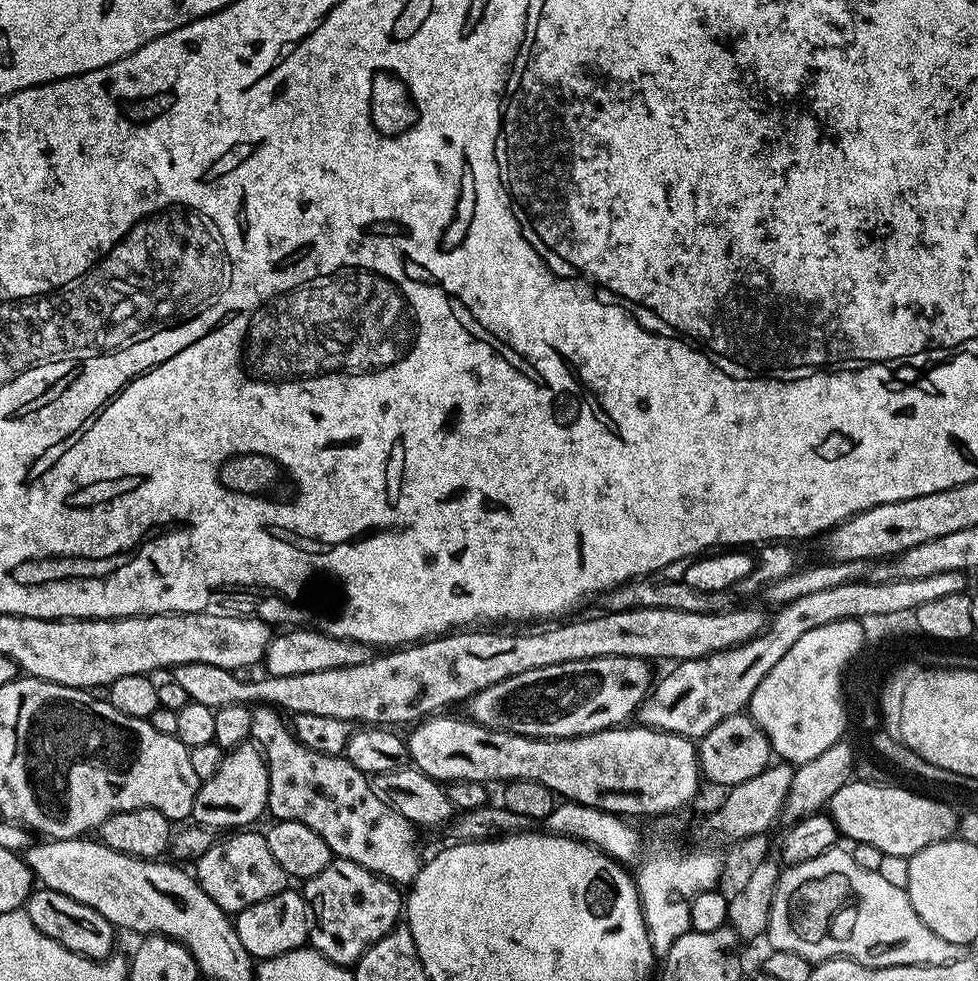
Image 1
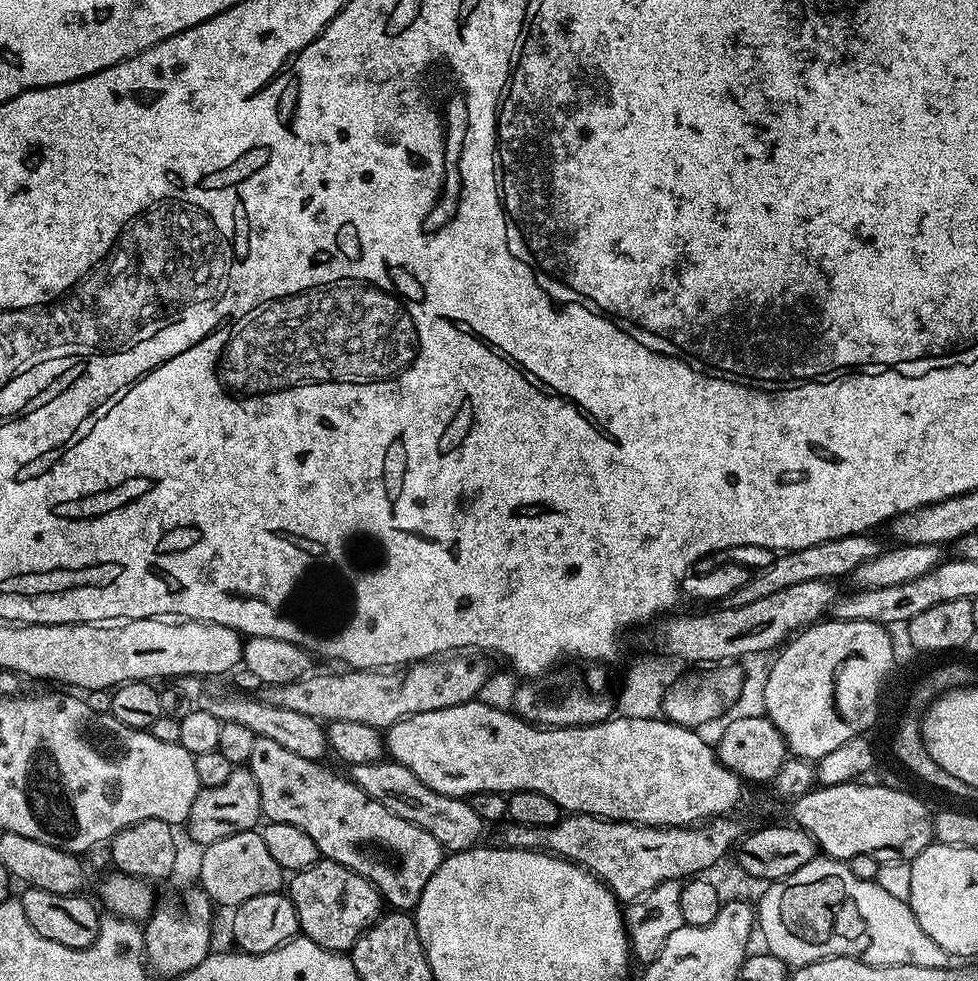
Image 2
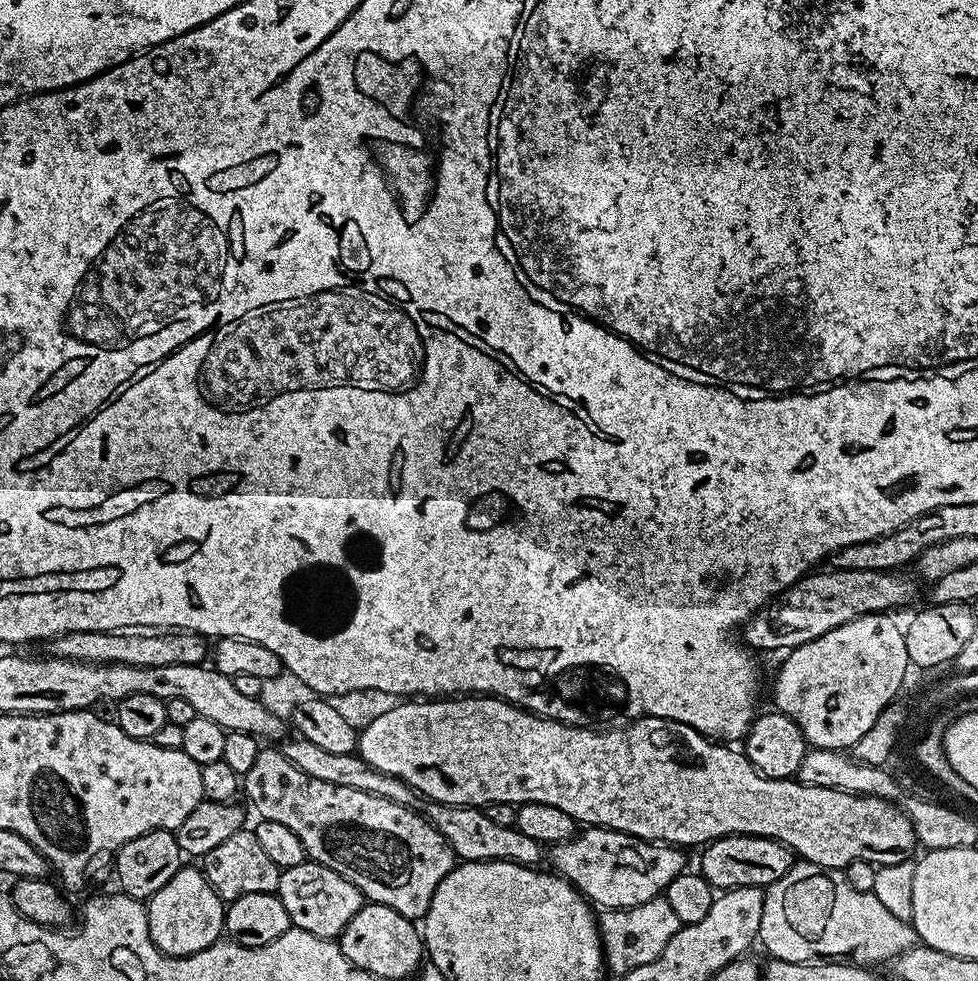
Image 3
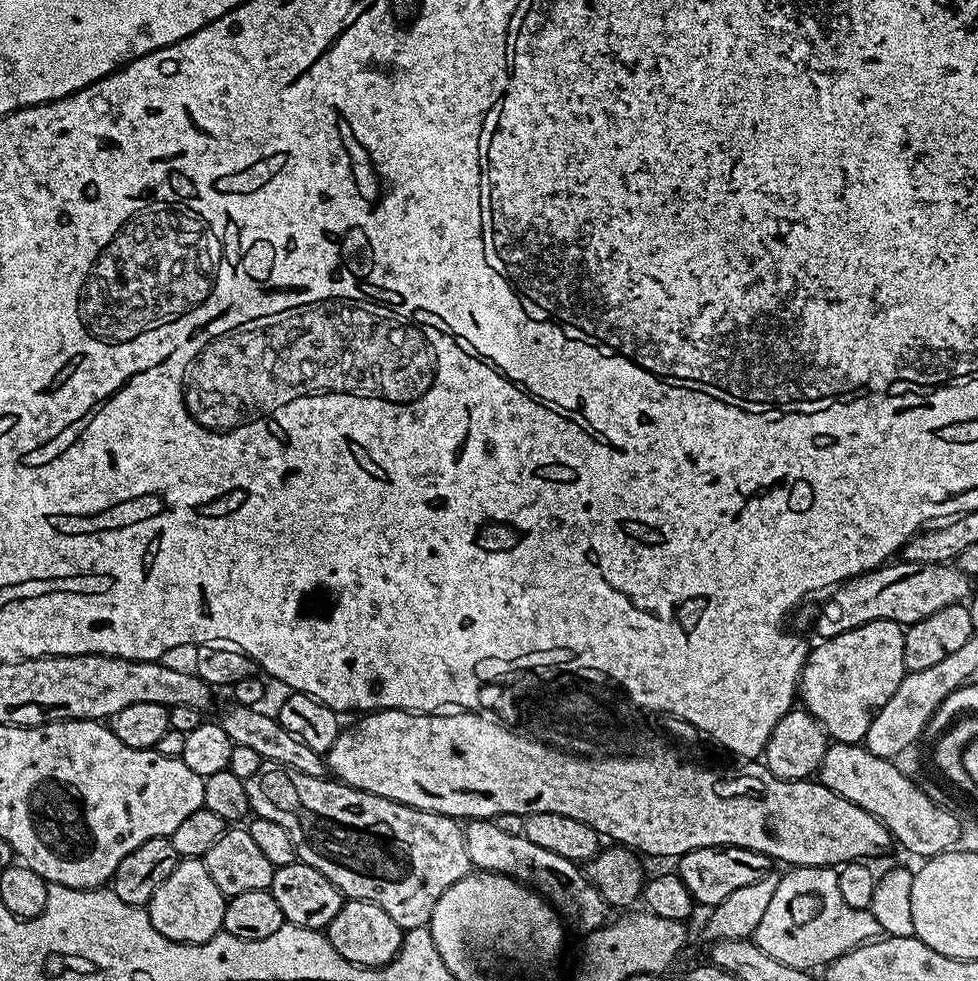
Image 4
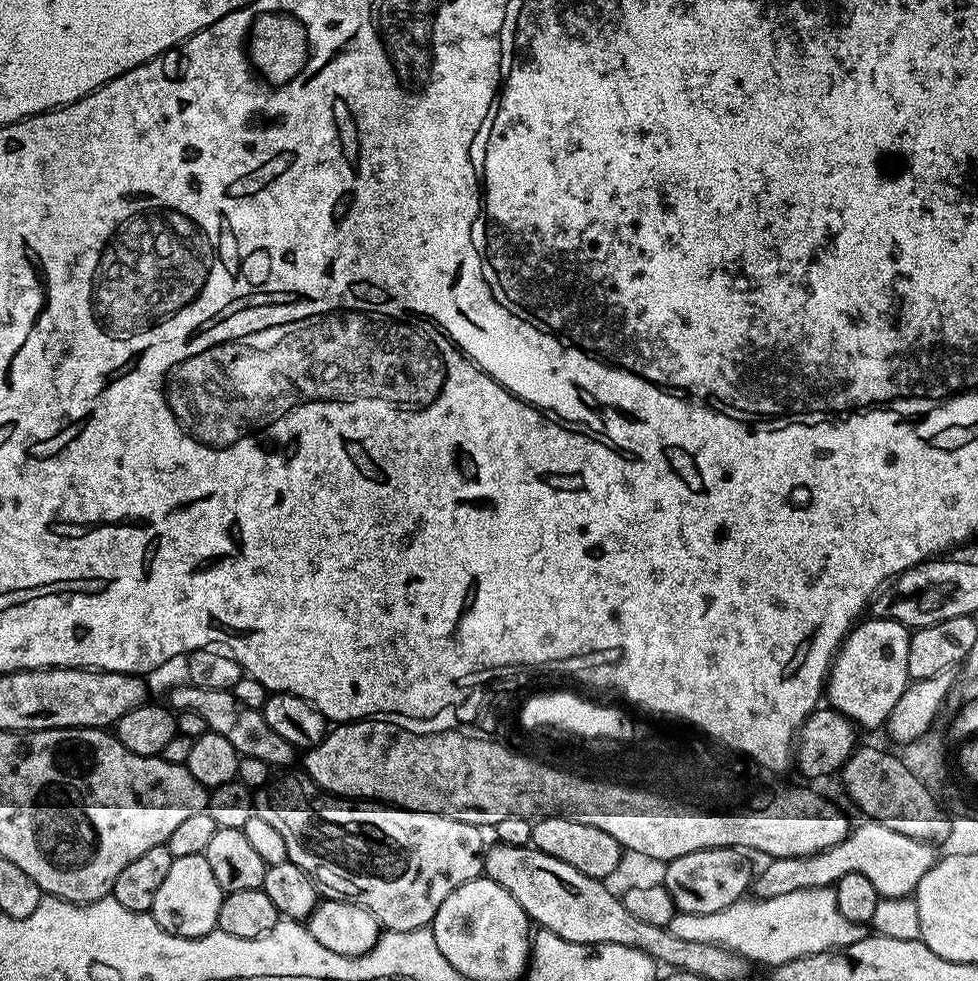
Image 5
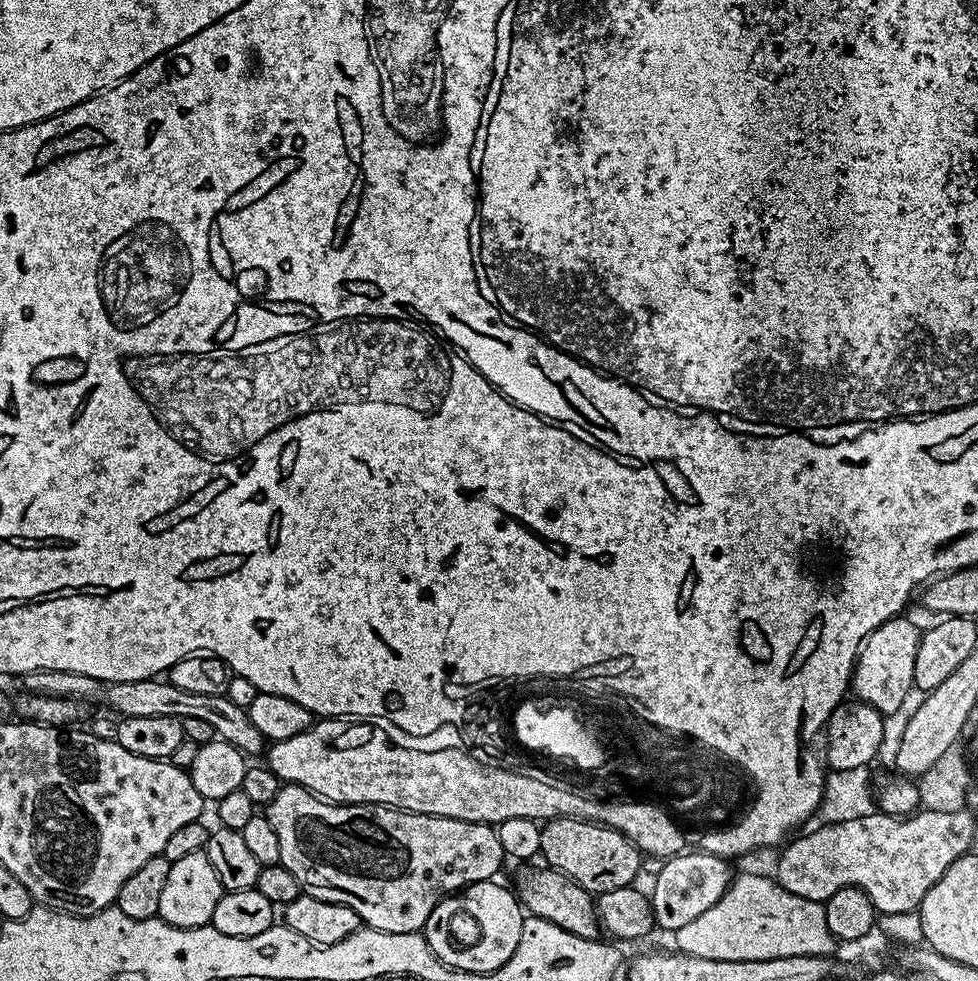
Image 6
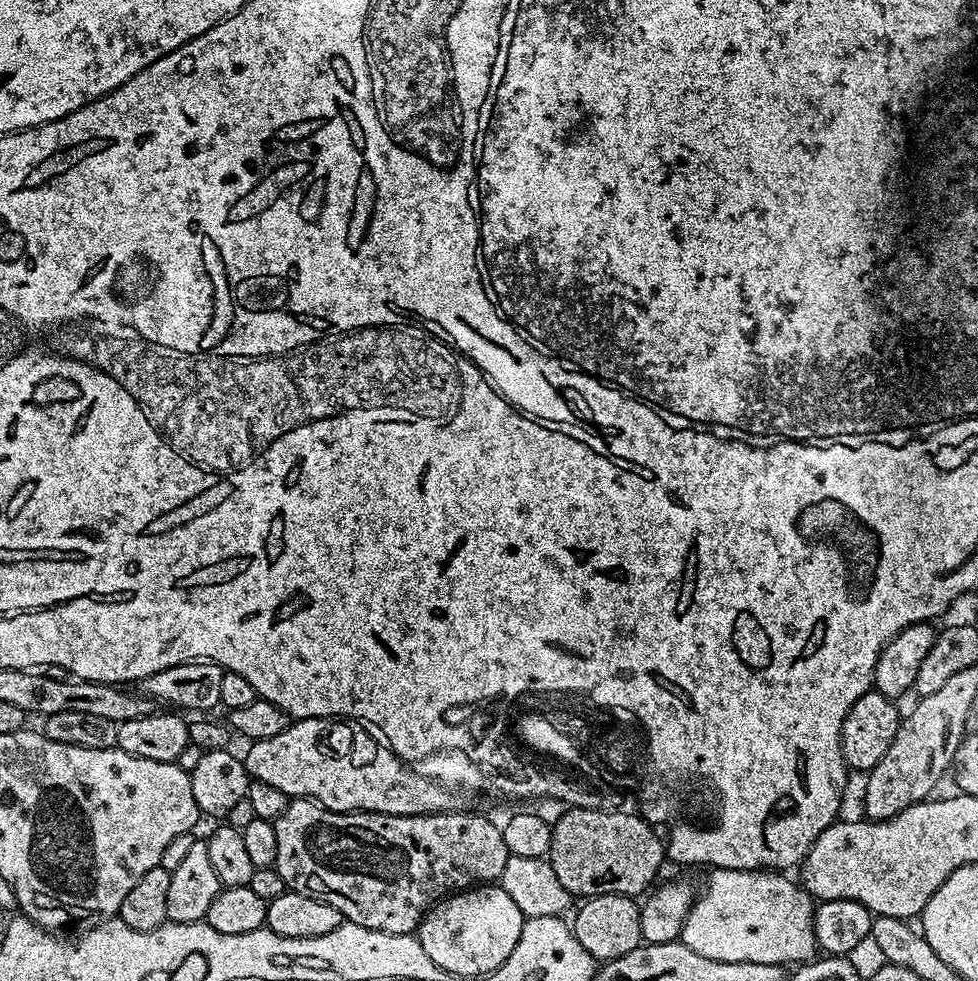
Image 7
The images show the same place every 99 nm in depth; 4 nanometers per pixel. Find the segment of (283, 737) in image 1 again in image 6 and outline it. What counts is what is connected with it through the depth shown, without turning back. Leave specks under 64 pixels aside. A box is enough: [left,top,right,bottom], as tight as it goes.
[266,783,506,934]

